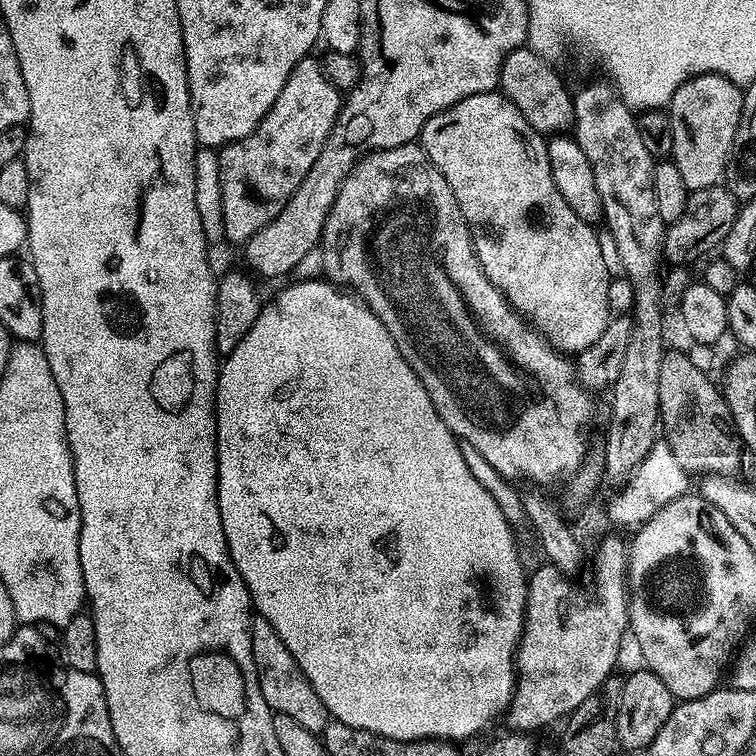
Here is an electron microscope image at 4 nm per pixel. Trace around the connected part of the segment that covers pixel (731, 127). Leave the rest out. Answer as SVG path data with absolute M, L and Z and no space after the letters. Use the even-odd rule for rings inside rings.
M719 72L693 76L691 80L678 86L674 98L666 106L670 130L674 134L670 160L678 166L689 193L723 181L726 162L734 146L734 134L738 134L743 105L741 85L728 80Z

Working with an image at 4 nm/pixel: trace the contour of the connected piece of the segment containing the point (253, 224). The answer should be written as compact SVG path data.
M309 54L294 66L282 94L246 138L219 149L224 226L229 233L247 238L266 226L298 190L314 166L340 112L342 93L326 78L319 59Z

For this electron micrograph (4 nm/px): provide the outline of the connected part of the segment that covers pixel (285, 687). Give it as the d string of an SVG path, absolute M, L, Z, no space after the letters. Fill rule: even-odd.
M258 614L252 618L252 653L256 663L258 682L262 690L262 698L266 698L268 705L272 707L275 714L286 714L289 718L295 718L299 724L306 726L306 730L317 734L323 733L324 727L329 722L329 714L322 698L314 694L314 686L302 674L298 662L294 662L294 654L286 650L286 642L278 638L278 630L266 622Z

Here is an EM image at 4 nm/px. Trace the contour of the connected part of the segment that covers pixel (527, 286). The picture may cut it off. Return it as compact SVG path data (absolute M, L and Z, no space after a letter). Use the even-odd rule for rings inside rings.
M499 91L462 98L454 106L434 114L418 137L430 162L446 178L454 198L466 218L482 270L509 304L535 328L553 348L561 353L579 354L606 330L610 313L606 290L610 273L604 248L596 237L597 229L582 222L566 206L550 174L550 158L545 137L522 118L518 106Z

